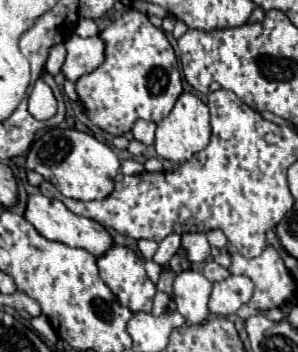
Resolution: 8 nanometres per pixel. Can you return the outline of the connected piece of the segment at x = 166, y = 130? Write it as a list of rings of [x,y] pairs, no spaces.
[[[182,93],[174,105],[174,109],[170,111],[170,115],[166,119],[162,119],[156,127],[156,153],[160,159],[168,159],[172,163],[186,163],[192,159],[194,153],[202,151],[210,141],[210,115],[208,115],[208,107],[192,93]]]

